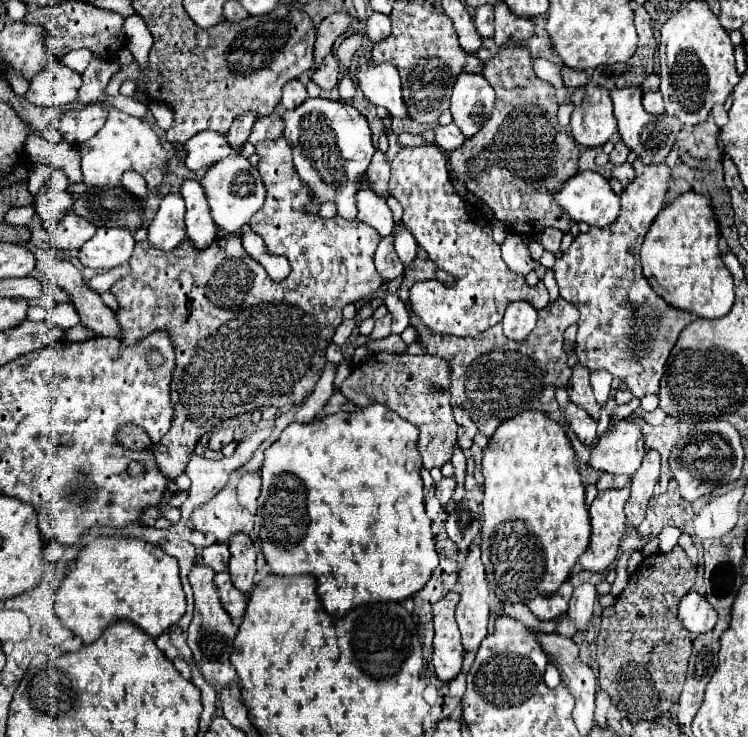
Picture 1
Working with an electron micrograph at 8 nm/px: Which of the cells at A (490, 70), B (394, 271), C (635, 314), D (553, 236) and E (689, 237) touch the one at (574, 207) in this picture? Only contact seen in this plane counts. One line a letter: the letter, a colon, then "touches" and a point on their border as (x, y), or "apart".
A: touches (555, 198)
B: apart
C: touches (615, 220)
D: apart
E: apart

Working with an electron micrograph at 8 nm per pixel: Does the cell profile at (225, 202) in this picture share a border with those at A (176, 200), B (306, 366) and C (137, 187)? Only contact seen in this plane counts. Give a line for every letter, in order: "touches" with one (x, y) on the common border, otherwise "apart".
A: apart
B: touches (265, 194)
C: apart

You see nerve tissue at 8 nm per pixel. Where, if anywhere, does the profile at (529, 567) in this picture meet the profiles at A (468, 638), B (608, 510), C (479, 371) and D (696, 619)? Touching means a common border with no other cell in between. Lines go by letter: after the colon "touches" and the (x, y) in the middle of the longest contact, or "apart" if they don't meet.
A: touches (484, 571)
B: touches (589, 536)
C: touches (516, 415)
D: apart

